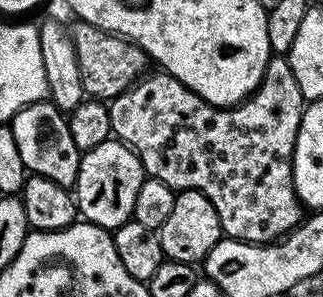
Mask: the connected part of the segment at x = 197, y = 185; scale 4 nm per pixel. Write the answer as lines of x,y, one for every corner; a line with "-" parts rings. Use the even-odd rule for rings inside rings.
270,56
261,86
232,107
209,105
195,91
179,83
179,79
164,71
156,72
150,72
108,102
112,136
136,153
148,176
167,183
175,191
198,189
207,195
219,215
221,232
226,238
268,245
296,229
303,220
303,212
297,198
298,186
293,183
293,152
307,98
299,91
288,56
-
201,129
209,129
202,145

